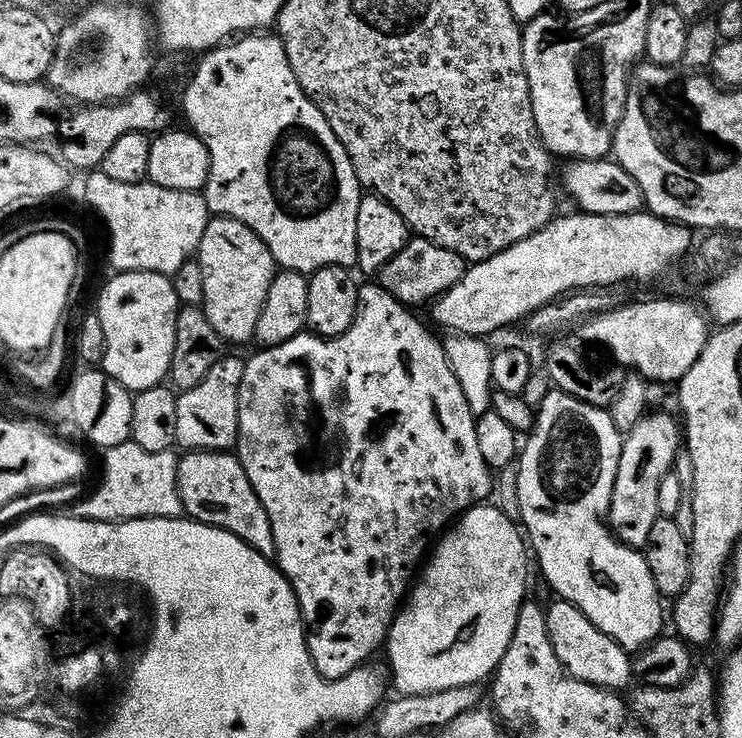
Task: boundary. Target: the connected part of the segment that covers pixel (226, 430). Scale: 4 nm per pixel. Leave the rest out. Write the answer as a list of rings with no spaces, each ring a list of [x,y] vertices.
[[[225,354],[218,362],[214,362],[212,369],[198,382],[198,386],[190,386],[183,389],[176,397],[178,406],[178,419],[176,424],[176,444],[184,450],[197,452],[198,450],[210,450],[222,452],[231,449],[236,443],[236,431],[238,430],[238,390],[237,386],[242,382],[242,370],[244,360],[241,357]]]

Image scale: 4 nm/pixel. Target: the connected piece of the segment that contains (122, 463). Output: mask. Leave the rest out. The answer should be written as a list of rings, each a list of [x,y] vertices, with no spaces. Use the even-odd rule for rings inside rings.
[[[134,443],[119,444],[107,449],[104,456],[104,477],[100,485],[74,508],[75,515],[85,520],[141,520],[147,516],[179,517],[182,509],[176,481],[177,453],[142,450]]]

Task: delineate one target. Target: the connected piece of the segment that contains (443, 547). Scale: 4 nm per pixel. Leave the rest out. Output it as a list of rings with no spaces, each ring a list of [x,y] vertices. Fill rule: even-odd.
[[[492,502],[474,504],[465,512],[459,513],[451,527],[435,541],[427,560],[428,565],[424,568],[424,577],[421,580],[419,577],[411,585],[402,607],[397,611],[392,620],[392,625],[388,628],[386,649],[388,648],[389,665],[387,664],[387,667],[390,669],[390,680],[393,685],[396,683],[396,692],[406,696],[426,695],[431,692],[450,690],[451,687],[476,686],[481,683],[479,680],[485,679],[487,681],[495,673],[496,667],[499,666],[502,654],[506,654],[506,646],[510,646],[510,638],[514,634],[514,626],[518,622],[518,610],[526,599],[524,591],[528,588],[530,552],[526,547],[525,537],[522,535],[518,524],[506,518],[505,514],[502,514],[502,510],[496,508],[495,503]]]

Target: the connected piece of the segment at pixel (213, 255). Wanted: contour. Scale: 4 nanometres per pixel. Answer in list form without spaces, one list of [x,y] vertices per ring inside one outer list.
[[[213,215],[200,239],[198,259],[202,270],[202,307],[206,318],[210,318],[210,326],[214,326],[229,345],[251,341],[272,281],[274,261],[270,250],[246,222]]]

